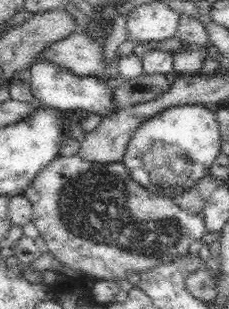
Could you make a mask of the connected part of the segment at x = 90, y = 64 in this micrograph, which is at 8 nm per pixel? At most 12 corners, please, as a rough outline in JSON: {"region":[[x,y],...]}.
{"region":[[76,30],[46,47],[46,60],[80,77],[101,77],[102,45]]}

